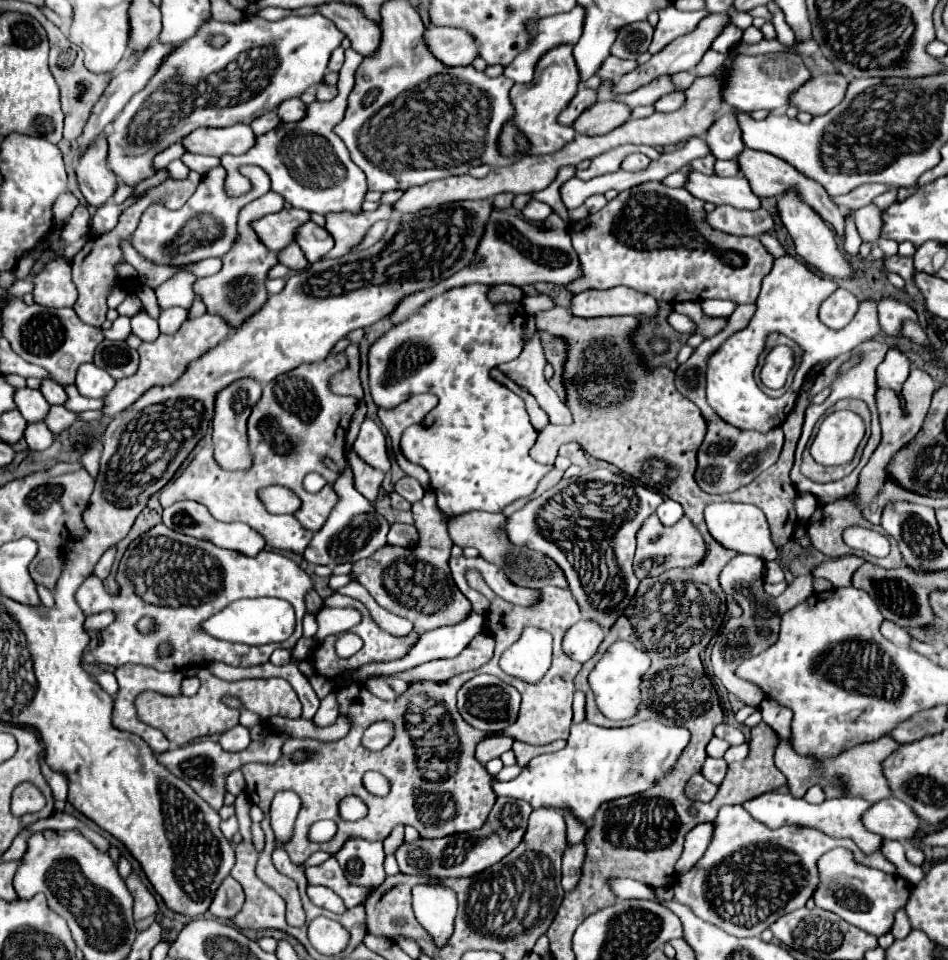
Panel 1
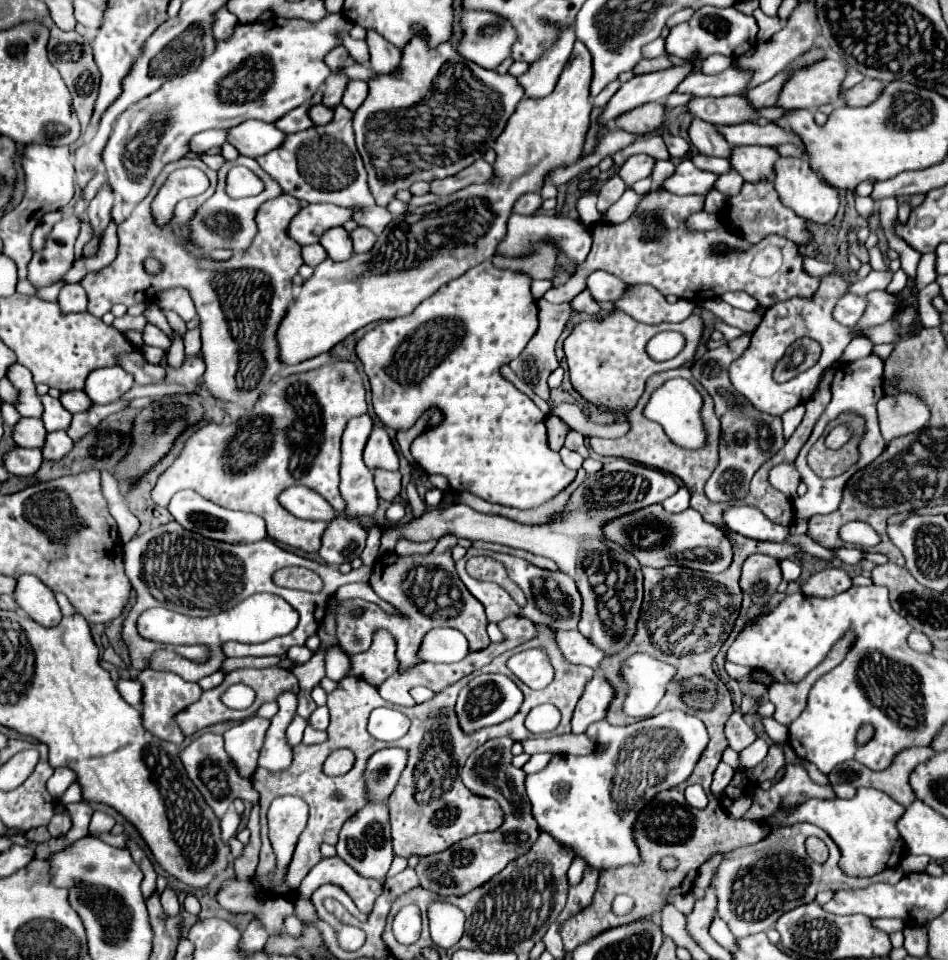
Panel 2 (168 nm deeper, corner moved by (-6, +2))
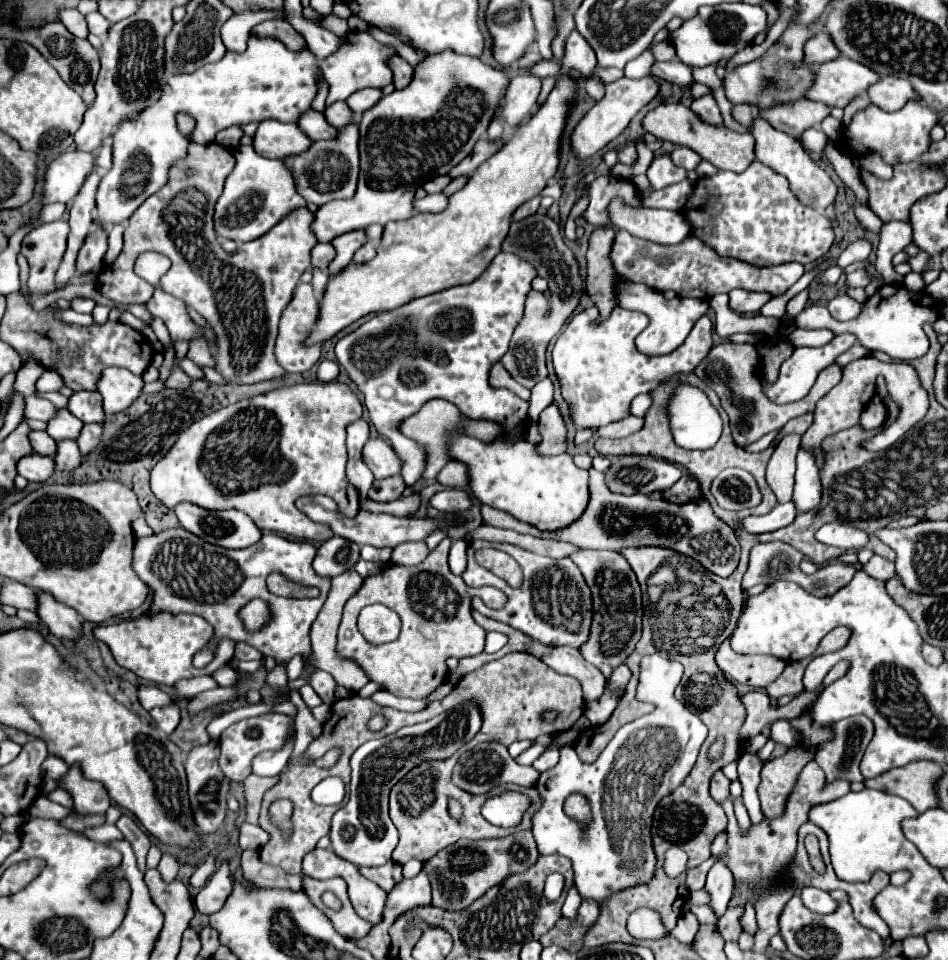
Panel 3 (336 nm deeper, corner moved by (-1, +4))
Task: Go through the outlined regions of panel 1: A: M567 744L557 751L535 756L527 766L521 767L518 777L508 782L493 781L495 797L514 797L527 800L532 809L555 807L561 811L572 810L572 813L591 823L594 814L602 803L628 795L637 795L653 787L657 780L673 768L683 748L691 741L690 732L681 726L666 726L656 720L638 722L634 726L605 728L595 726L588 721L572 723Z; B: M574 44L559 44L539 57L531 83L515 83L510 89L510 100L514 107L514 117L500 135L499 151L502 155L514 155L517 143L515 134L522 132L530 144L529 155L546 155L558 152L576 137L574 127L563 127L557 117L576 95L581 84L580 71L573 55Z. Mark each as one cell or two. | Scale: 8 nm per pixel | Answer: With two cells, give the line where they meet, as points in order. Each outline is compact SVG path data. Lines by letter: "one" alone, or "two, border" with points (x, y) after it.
A: one
B: one

